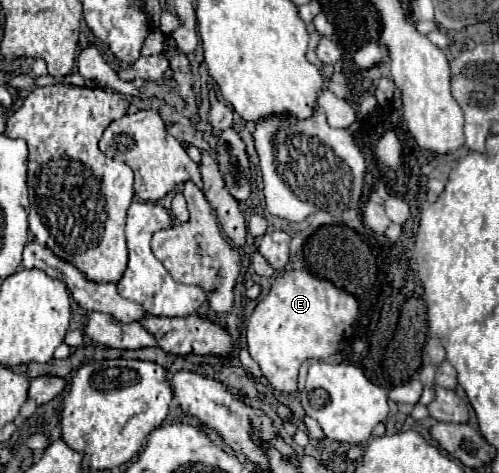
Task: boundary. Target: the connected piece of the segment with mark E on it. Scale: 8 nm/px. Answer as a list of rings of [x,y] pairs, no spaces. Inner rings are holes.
[[[289,270],[273,282],[271,292],[265,296],[265,300],[261,300],[255,306],[255,310],[247,322],[249,354],[259,364],[263,376],[271,382],[271,386],[275,390],[293,392],[293,390],[297,390],[297,372],[299,372],[299,366],[303,364],[303,360],[307,360],[307,358],[323,360],[323,358],[329,358],[329,356],[351,347],[353,322],[355,322],[357,314],[359,314],[359,304],[345,290],[333,286],[327,280],[315,278],[307,270]]]

